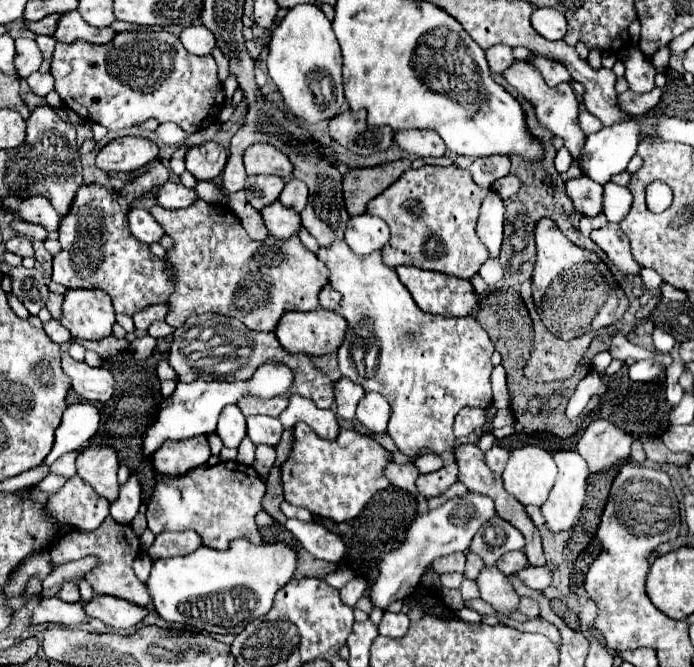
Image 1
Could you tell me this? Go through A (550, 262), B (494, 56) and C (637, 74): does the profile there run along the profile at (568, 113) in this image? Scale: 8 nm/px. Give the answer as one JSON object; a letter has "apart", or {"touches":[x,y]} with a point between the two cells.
{"A":"apart","B":{"touches":[508,67]},"C":"apart"}

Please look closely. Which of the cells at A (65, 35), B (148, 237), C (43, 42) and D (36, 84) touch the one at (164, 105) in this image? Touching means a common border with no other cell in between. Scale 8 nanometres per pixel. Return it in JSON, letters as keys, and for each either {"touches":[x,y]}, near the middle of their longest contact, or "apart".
{"A":{"touches":[86,41]},"B":"apart","C":{"touches":[51,57]},"D":{"touches":[53,79]}}

